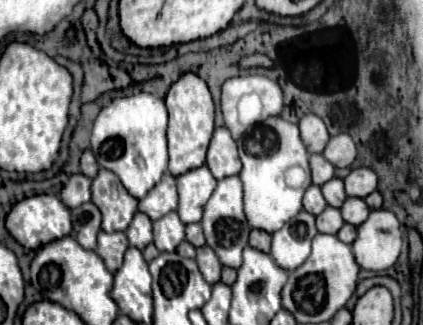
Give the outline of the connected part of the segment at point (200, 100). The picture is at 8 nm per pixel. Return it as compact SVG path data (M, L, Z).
M182 74L168 90L166 98L168 108L168 152L170 152L170 166L168 172L172 176L186 174L188 170L200 168L206 160L206 148L210 136L214 132L214 102L210 90L202 78L196 74Z

